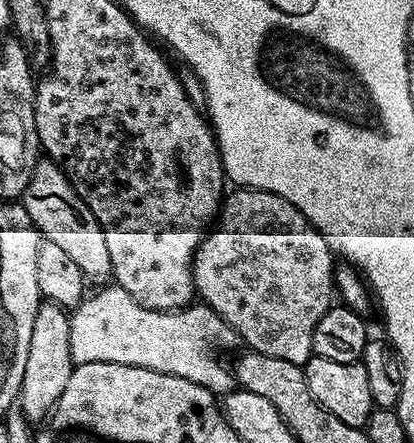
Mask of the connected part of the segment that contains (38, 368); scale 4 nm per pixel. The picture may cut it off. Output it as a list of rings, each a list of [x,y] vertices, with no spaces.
[[[40,302],[39,312],[33,321],[33,337],[29,341],[29,357],[25,361],[25,377],[19,386],[17,400],[17,407],[23,410],[25,418],[46,420],[57,405],[61,393],[65,393],[71,370],[76,367],[71,359],[70,333],[71,320],[68,312],[56,303]]]

